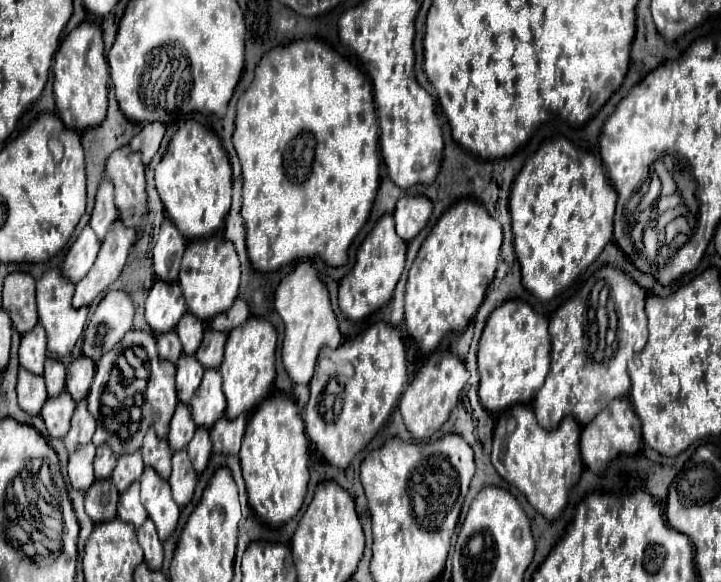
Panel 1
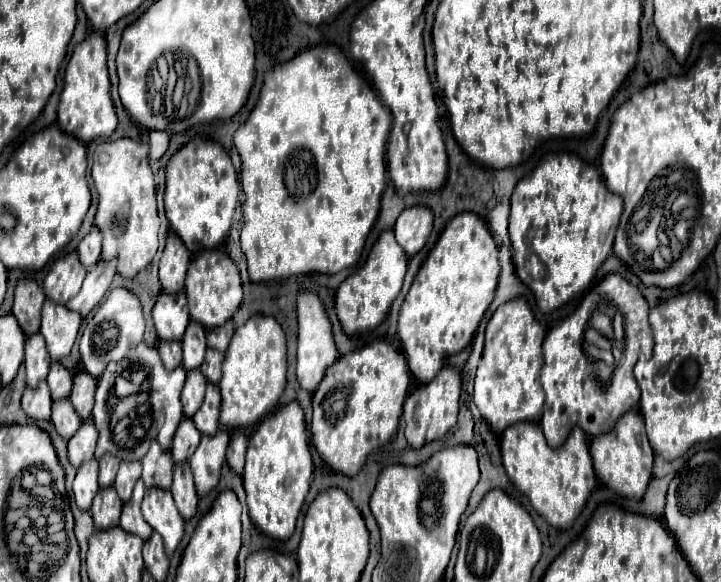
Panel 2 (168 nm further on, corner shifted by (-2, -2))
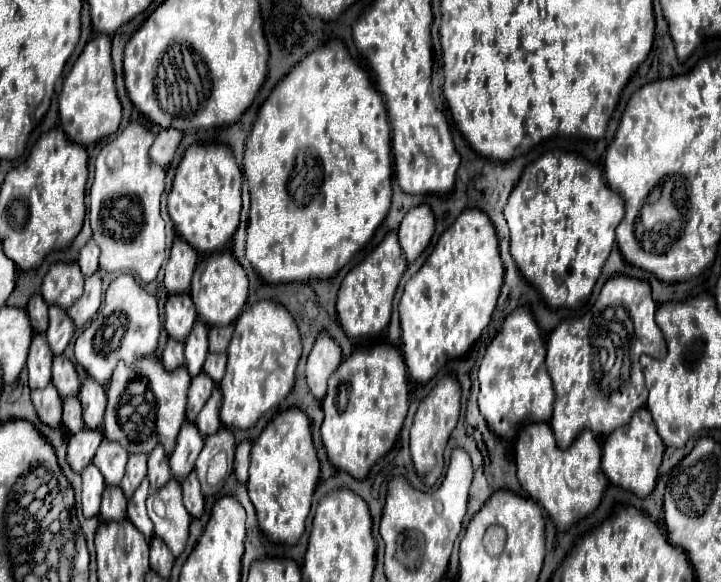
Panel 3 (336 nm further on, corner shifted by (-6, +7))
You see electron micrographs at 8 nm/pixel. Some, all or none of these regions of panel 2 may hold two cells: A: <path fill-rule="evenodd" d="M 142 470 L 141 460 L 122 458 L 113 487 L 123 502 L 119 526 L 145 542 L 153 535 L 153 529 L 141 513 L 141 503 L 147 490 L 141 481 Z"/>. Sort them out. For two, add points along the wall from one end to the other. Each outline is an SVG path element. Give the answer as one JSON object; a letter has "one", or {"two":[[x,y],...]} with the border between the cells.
{"A":{"two":[[140,480],[134,484],[130,498],[123,502]]}}

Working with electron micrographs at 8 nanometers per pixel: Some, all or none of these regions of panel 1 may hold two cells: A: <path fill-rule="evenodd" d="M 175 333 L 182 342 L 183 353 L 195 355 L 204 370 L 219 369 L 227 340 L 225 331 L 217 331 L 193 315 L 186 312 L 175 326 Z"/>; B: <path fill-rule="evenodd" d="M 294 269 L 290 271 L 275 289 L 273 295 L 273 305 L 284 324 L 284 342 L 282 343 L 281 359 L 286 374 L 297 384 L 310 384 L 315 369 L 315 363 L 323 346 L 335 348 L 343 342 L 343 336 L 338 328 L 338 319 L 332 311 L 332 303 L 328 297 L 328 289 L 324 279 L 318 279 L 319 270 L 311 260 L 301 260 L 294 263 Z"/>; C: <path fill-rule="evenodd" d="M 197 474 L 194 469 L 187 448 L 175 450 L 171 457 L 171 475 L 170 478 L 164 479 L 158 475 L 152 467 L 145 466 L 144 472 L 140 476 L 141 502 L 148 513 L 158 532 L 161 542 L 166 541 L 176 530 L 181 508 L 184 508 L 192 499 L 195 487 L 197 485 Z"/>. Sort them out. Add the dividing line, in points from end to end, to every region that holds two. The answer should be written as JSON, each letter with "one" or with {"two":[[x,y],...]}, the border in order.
{"A":{"two":[[207,324],[204,327],[195,354]]},"B":"one","C":{"two":[[167,479],[172,498],[180,508]]}}

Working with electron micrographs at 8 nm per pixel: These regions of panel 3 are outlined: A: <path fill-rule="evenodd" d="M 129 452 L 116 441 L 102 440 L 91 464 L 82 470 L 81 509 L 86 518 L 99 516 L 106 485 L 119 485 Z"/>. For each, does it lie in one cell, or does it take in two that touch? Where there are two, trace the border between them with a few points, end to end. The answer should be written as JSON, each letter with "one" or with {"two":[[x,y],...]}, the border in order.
{"A":{"two":[[91,463],[97,468],[107,484]]}}

